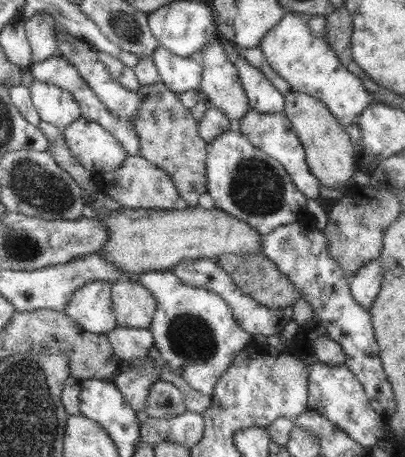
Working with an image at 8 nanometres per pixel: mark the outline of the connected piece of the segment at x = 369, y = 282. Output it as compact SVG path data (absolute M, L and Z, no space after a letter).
M379 259L371 260L366 264L356 276L350 278L351 291L365 309L370 310L378 296L378 288L382 284L383 268L379 264Z

